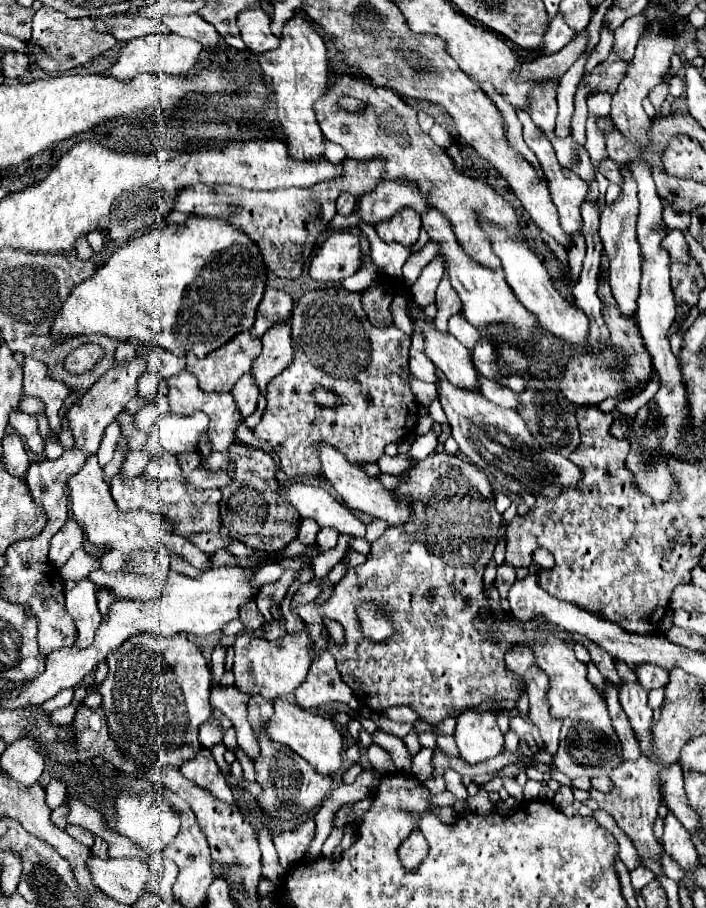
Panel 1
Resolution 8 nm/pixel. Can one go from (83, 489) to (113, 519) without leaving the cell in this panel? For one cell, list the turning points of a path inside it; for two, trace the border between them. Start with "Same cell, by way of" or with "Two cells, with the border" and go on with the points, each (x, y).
Same cell, by way of (94, 510)

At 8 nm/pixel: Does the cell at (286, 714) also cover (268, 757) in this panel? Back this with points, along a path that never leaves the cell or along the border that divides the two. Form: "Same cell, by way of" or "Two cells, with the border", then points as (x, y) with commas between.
Two cells, with the border (269, 721), (270, 726), (267, 732), (273, 742), (287, 745), (293, 752), (297, 753), (297, 756), (303, 757), (318, 773), (335, 779)

